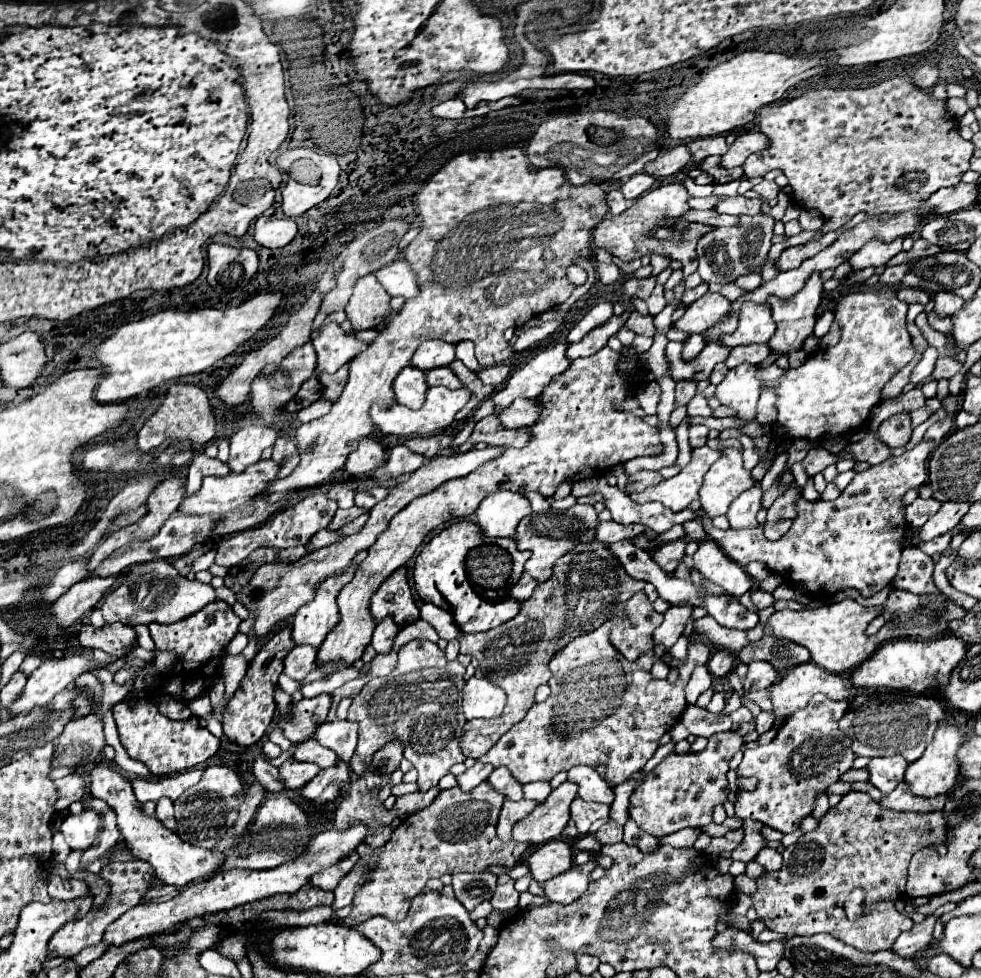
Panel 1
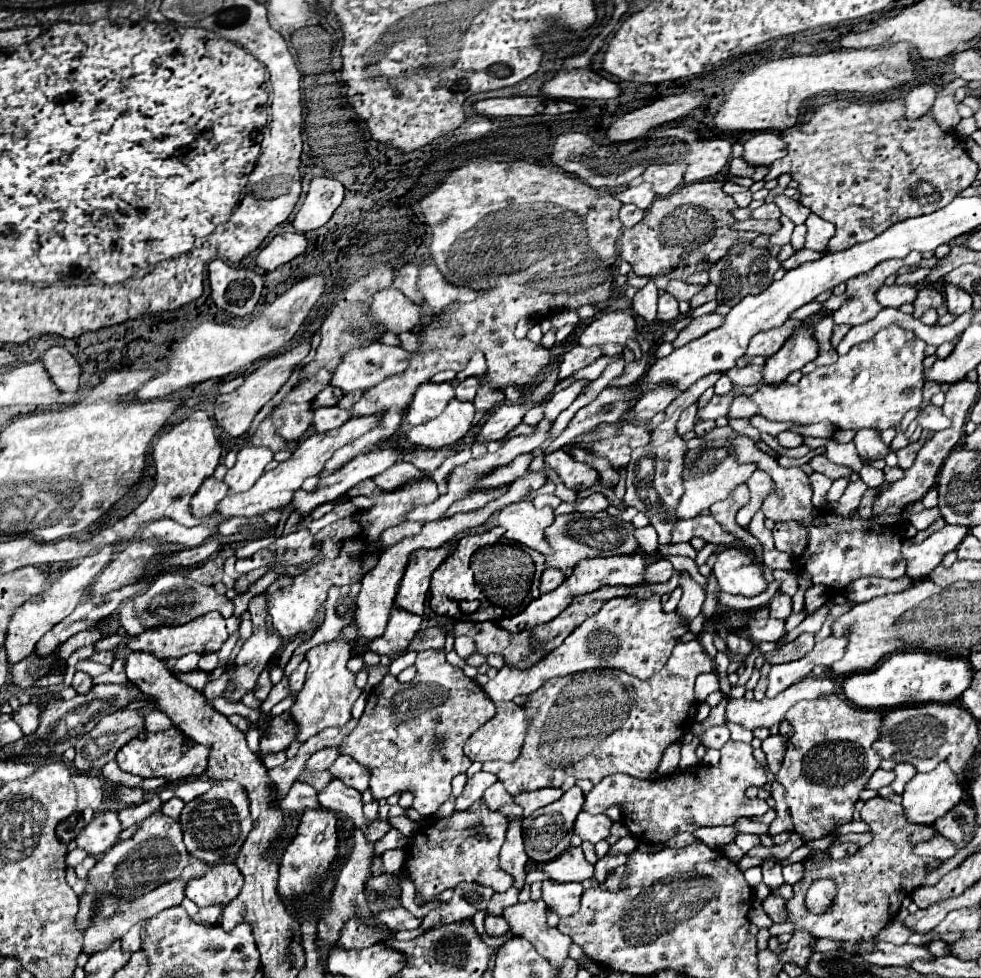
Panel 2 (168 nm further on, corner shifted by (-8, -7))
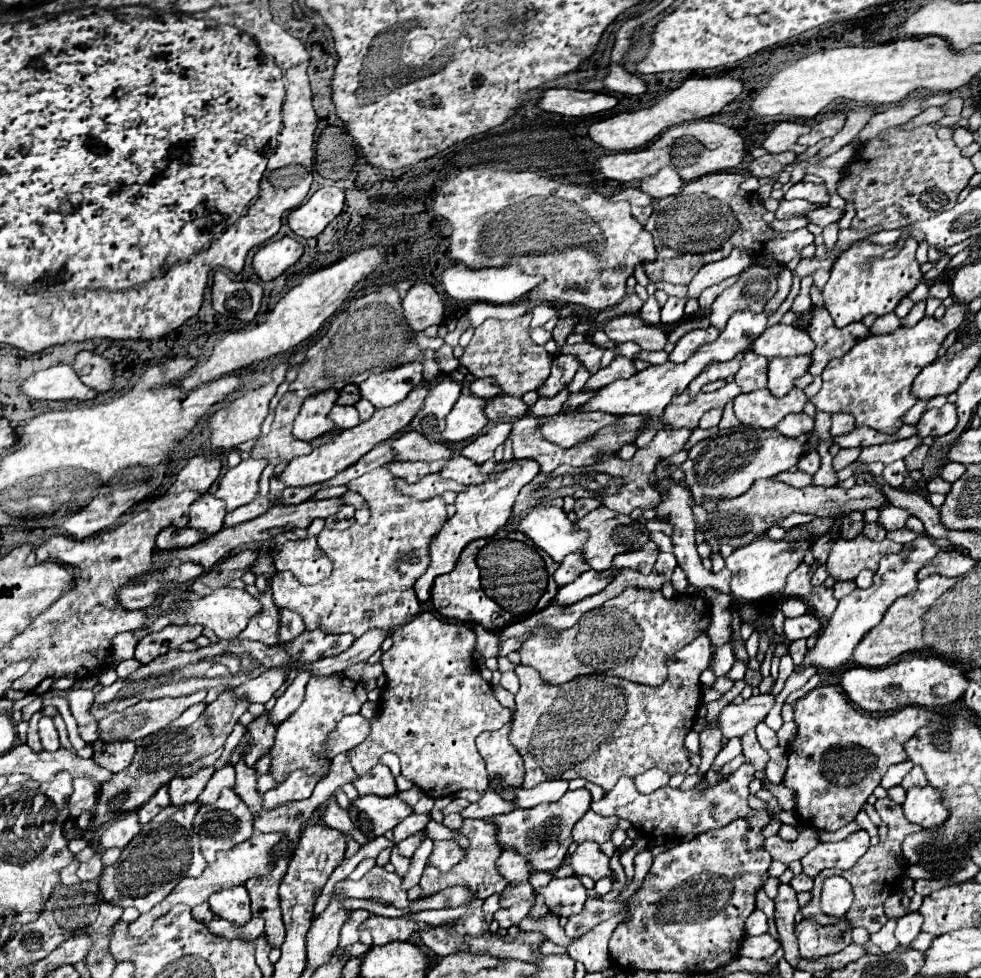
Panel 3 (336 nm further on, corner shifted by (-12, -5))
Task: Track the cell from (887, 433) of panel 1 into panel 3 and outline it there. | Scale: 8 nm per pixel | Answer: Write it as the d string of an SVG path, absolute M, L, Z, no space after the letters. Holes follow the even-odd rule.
M945 404L941 410L933 408L925 412L919 420L919 436L945 436L947 432L955 430L957 424L957 408L953 404Z

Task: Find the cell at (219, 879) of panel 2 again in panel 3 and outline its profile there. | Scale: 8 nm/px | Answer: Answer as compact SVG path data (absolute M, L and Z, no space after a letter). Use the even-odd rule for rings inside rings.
M235 886L223 892L217 892L209 898L211 912L223 920L229 920L233 926L245 926L251 920L249 894L245 886Z

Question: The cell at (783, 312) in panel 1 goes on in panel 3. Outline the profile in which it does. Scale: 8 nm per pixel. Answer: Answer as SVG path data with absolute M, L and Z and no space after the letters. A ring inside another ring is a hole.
M795 356L795 358L775 358L769 362L769 392L777 398L785 396L793 388L793 380L803 376L809 368L809 356Z

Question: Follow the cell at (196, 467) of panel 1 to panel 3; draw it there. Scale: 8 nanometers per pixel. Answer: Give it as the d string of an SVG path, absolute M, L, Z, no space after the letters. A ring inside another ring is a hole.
M211 494L201 496L191 504L189 510L189 526L199 530L203 536L211 536L223 528L223 518L227 510L223 500L217 500Z

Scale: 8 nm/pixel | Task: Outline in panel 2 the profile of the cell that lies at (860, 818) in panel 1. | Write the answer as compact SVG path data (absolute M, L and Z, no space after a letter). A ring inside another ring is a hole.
M871 798L861 810L861 820L869 824L869 834L873 840L867 846L859 846L851 858L835 860L827 850L811 850L811 854L801 862L803 878L793 886L793 898L787 900L785 908L789 912L787 922L795 924L795 930L807 930L815 938L831 938L841 942L847 952L869 952L877 944L877 934L895 920L901 910L905 896L923 886L925 876L941 866L941 860L923 858L913 854L919 842L929 842L937 830L933 826L919 826L907 820L903 806L893 804L883 798ZM821 878L835 882L835 898L827 912L813 914L807 910L805 894L807 888Z

